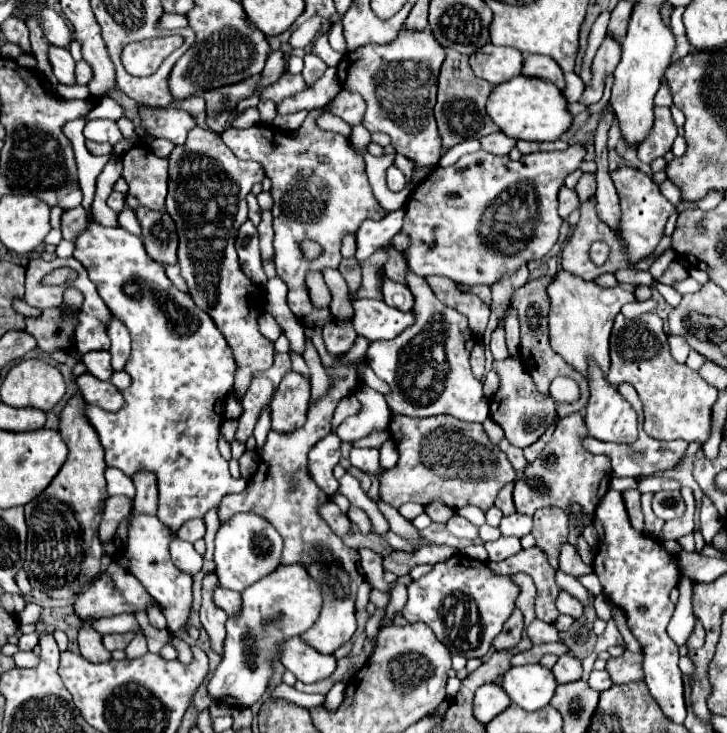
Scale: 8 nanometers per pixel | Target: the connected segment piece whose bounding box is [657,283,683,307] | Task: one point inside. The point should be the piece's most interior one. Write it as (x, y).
(669, 294)

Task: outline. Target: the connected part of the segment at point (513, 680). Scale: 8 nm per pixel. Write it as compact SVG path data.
M535 663L523 667L511 667L503 677L503 689L515 705L525 711L537 711L545 707L553 693L557 681L551 669Z

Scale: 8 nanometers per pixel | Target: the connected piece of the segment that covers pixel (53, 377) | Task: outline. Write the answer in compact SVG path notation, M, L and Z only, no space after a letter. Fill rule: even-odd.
M27 359L17 363L1 383L1 401L17 409L33 407L41 411L51 411L63 399L63 395L65 395L65 381L61 371L41 359Z

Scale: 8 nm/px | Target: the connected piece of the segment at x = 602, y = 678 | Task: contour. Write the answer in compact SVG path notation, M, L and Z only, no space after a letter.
M593 671L589 675L589 685L593 689L597 689L597 691L605 691L605 689L609 689L613 685L613 681L611 681L611 677L609 677L607 671Z

